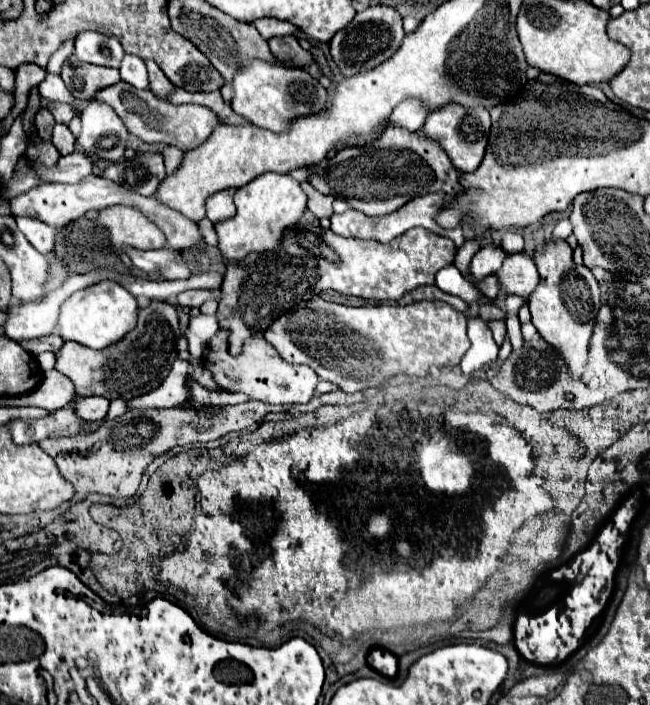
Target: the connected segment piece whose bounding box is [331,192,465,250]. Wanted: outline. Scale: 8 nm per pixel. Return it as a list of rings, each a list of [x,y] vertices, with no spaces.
[[[435,192],[435,194],[425,194],[425,196],[417,196],[413,200],[409,200],[405,206],[401,206],[399,210],[395,210],[393,214],[387,214],[387,216],[381,216],[381,218],[369,218],[365,216],[363,212],[357,212],[357,210],[347,210],[343,214],[333,214],[331,216],[331,230],[339,236],[353,236],[353,238],[373,238],[373,240],[379,240],[379,242],[389,242],[393,238],[397,238],[399,234],[407,232],[409,228],[413,226],[423,226],[431,232],[437,232],[437,234],[443,234],[447,238],[451,238],[455,243],[455,248],[459,250],[465,242],[463,238],[463,230],[461,228],[455,228],[455,230],[443,230],[437,222],[435,222],[435,214],[443,210],[443,192]]]

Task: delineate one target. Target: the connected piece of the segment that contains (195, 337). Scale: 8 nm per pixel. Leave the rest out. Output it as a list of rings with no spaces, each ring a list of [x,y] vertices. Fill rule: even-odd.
[[[201,316],[201,318],[191,318],[187,326],[187,340],[189,340],[189,352],[193,358],[201,358],[205,346],[217,334],[217,318],[215,316]]]

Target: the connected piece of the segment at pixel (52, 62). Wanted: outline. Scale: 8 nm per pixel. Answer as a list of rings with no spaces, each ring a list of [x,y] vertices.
[[[66,40],[59,49],[52,54],[46,67],[47,71],[53,74],[60,74],[63,62],[67,60],[74,51],[74,40]]]

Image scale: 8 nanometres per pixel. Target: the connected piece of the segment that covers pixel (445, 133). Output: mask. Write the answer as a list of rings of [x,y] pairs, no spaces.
[[[441,106],[441,110],[429,112],[421,132],[433,140],[439,140],[439,144],[443,146],[443,150],[447,152],[447,156],[451,158],[453,166],[459,172],[473,172],[483,160],[489,128],[491,128],[489,110],[481,110],[481,106],[473,110],[469,110],[467,106]]]

